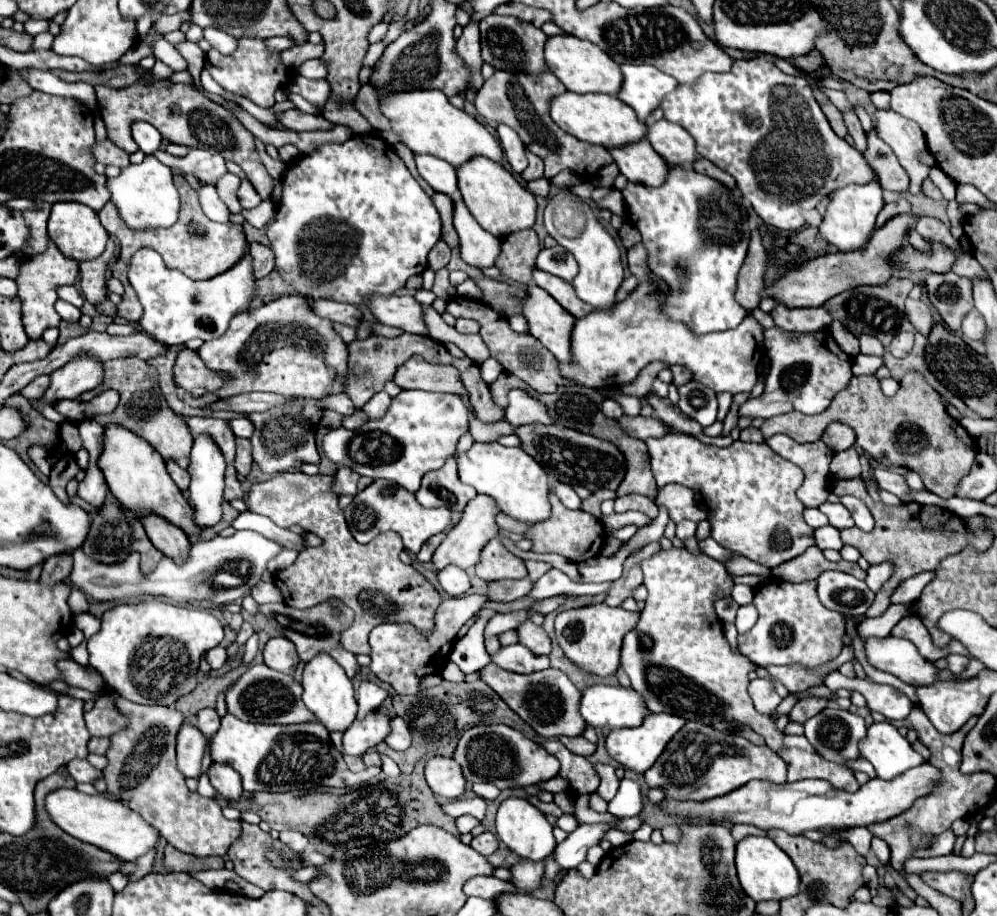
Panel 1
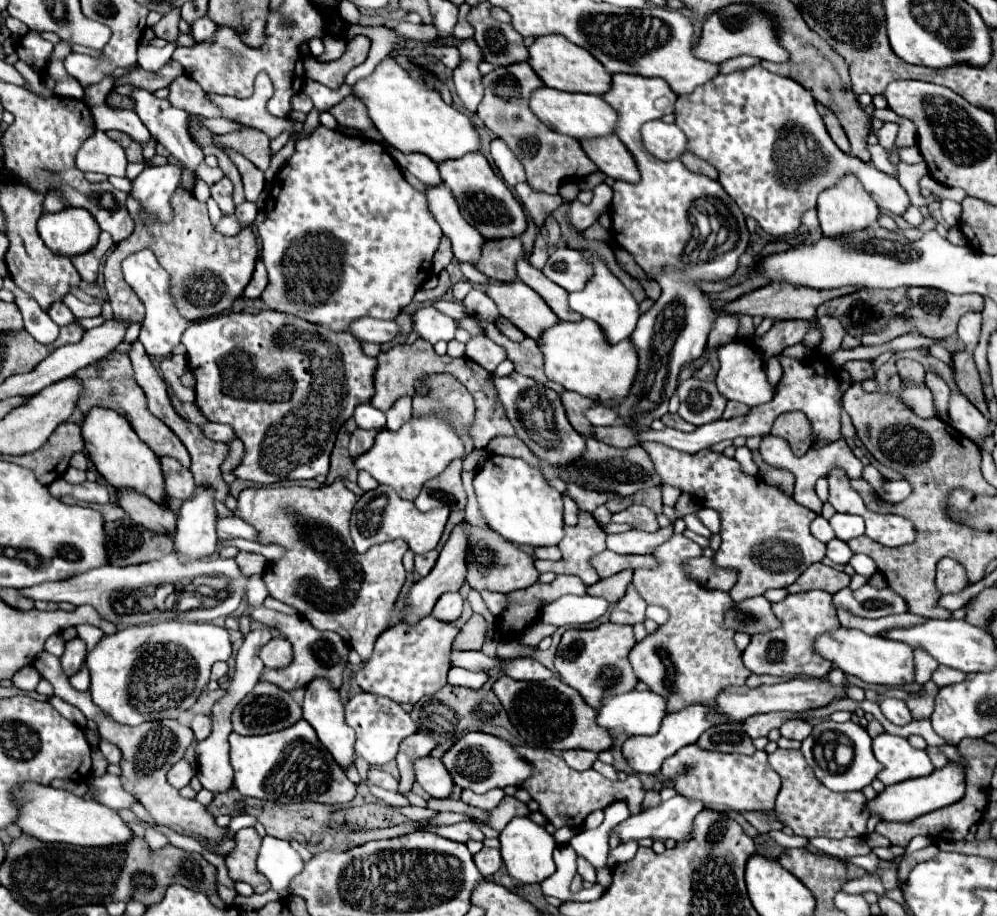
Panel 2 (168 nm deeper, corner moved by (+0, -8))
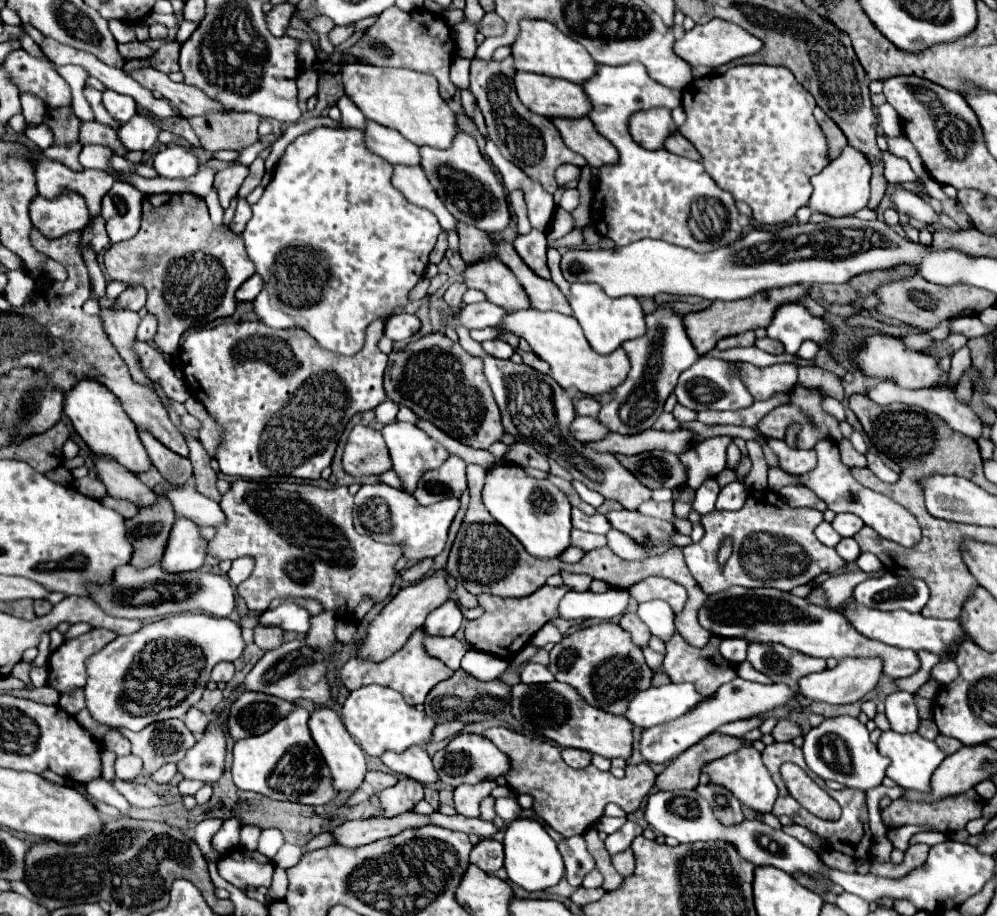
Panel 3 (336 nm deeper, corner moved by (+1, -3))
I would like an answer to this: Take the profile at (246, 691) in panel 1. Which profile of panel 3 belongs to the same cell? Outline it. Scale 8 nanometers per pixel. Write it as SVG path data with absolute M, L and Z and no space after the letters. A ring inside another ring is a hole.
M243 692L229 708L229 734L233 740L259 736L273 728L281 718L291 712L293 704L261 692Z

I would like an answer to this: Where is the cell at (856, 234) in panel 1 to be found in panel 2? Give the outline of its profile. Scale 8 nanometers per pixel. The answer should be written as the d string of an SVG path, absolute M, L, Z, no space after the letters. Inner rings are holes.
M844 177L838 185L826 189L818 197L818 219L824 229L824 237L830 237L830 239L838 239L838 237L868 229L878 221L878 215L880 211L876 201L872 201L872 197L864 191L864 187L854 177Z

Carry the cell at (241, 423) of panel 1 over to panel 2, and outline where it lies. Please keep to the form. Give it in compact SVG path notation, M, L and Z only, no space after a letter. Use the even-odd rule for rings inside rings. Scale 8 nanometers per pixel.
M206 423L206 425L202 425L202 433L206 433L206 437L210 437L214 441L224 441L224 443L236 439L236 433L234 433L232 427L218 425L218 423Z

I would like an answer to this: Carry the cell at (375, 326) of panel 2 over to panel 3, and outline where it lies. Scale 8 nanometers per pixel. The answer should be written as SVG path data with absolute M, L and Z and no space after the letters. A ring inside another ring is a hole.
M397 312L385 324L385 336L391 340L407 340L421 330L421 320L407 312Z

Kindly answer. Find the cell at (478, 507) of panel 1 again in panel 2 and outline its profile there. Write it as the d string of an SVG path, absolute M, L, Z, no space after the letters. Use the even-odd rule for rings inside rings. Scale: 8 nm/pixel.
M458 523L458 525L454 527L454 531L450 533L450 537L448 537L446 545L442 547L440 557L438 557L438 561L436 561L434 569L432 569L426 577L422 577L420 581L416 581L416 583L414 583L414 587L410 589L410 593L408 593L406 617L404 617L404 621L406 621L406 623L416 623L416 621L420 621L420 617L430 615L430 611L432 611L432 607L434 607L434 603L438 601L438 597L440 597L442 593L446 593L446 591L458 591L458 589L462 587L462 583L466 581L466 573L468 573L468 571L466 571L468 537L470 537L470 529L468 529L464 523Z

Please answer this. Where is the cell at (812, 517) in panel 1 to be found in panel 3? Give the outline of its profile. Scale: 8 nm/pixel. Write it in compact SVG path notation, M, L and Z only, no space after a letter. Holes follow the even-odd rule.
M829 522L819 524L819 528L815 530L815 534L817 534L817 538L819 538L825 546L829 546L829 548L835 548L835 546L839 544L839 540L841 540L841 536L833 530L833 526L831 526Z

